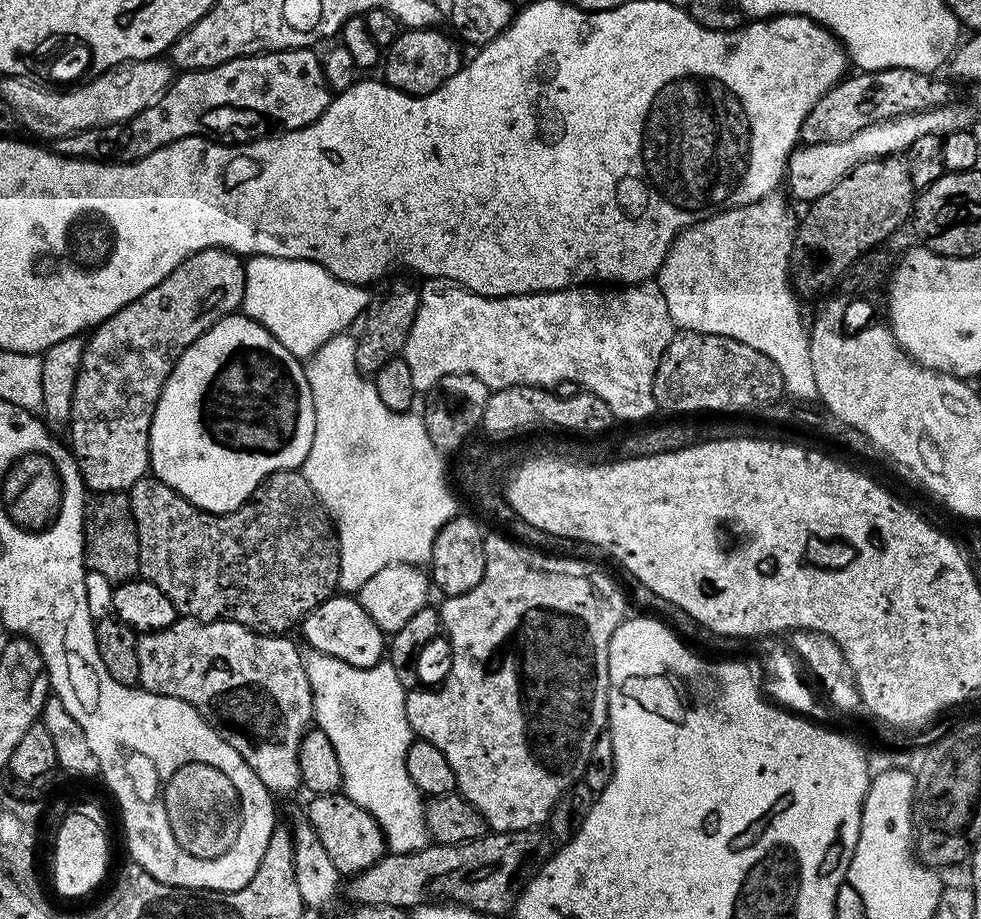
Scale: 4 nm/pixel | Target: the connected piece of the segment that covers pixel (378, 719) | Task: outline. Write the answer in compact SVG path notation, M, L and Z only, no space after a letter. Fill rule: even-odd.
M309 651L304 656L304 669L306 678L310 678L315 723L326 734L326 738L330 738L334 754L338 754L344 795L376 819L384 832L389 853L416 852L425 847L430 840L424 817L425 801L414 782L410 782L410 774L406 770L406 750L412 744L414 733L406 718L406 690L402 682L398 682L398 674L392 663L381 662L373 668L355 668L333 656Z

